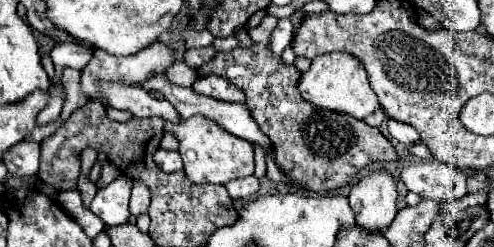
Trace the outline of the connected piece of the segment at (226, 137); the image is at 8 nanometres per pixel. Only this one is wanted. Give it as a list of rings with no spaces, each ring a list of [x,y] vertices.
[[[201,116],[187,118],[183,124],[175,124],[175,128],[165,124],[165,132],[173,132],[179,138],[179,154],[185,164],[185,174],[195,184],[227,184],[235,178],[247,178],[255,170],[251,142],[223,132],[223,128],[203,120]]]

